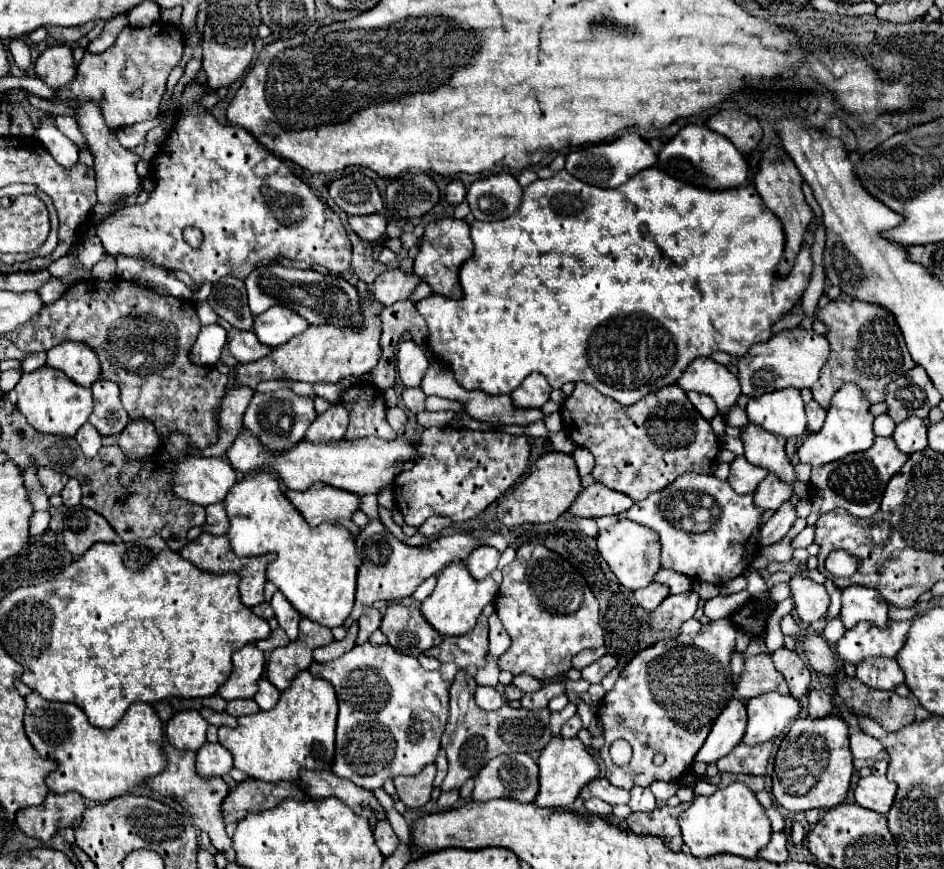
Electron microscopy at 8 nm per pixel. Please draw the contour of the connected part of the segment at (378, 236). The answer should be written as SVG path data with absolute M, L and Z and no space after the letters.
M367 214L367 216L349 216L349 226L355 230L355 234L369 242L379 242L385 238L385 226L387 220L381 214Z

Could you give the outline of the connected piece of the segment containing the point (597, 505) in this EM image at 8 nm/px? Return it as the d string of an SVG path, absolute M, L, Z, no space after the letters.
M595 482L577 496L577 500L571 504L567 512L575 518L599 518L609 514L623 514L631 506L631 498L615 490L607 490L607 486Z

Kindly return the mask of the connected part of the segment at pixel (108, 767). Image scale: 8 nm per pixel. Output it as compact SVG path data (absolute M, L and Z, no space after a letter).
M37 692L25 700L25 732L31 744L41 758L57 762L57 772L47 776L47 786L55 794L73 790L87 800L109 802L143 786L147 778L167 768L167 758L163 758L163 724L151 704L131 704L117 726L103 730L91 726L85 712L75 704L49 702Z

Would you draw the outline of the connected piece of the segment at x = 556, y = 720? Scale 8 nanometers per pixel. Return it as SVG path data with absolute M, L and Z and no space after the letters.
M567 704L563 710L559 712L551 712L551 734L553 736L559 736L561 734L561 726L577 712L577 706L575 704Z

